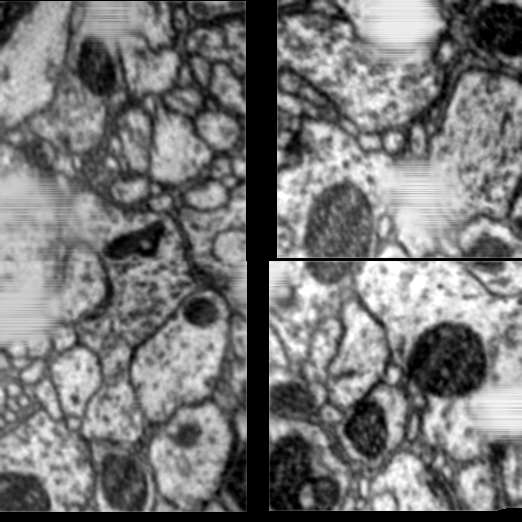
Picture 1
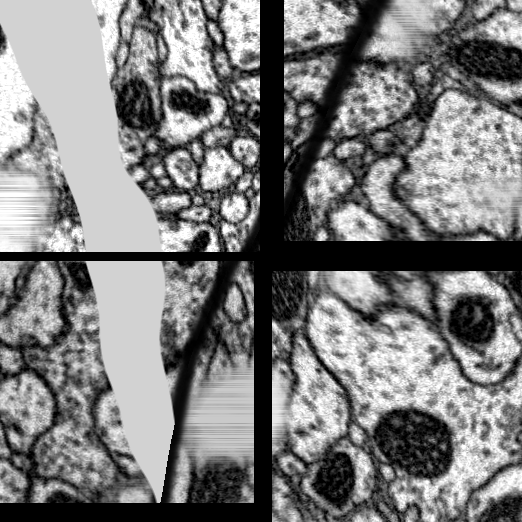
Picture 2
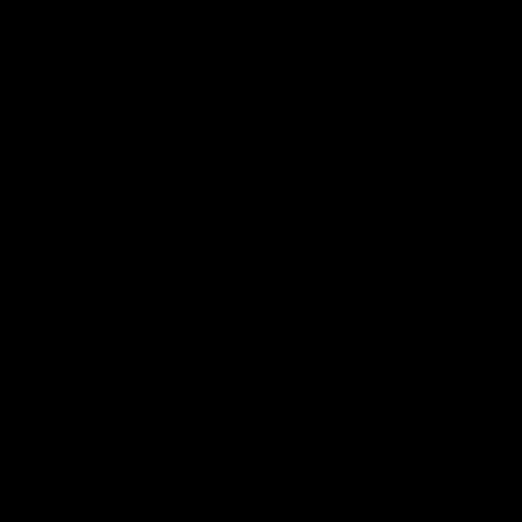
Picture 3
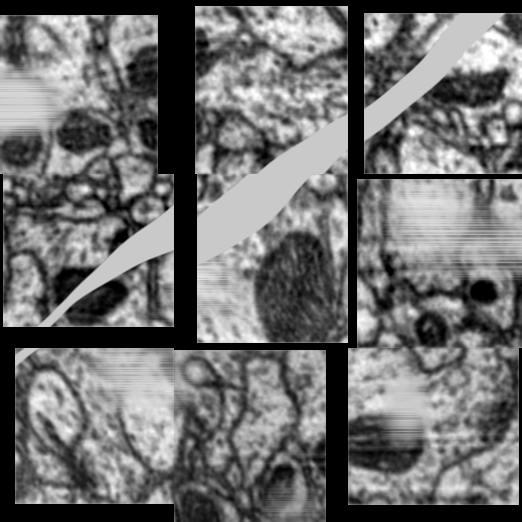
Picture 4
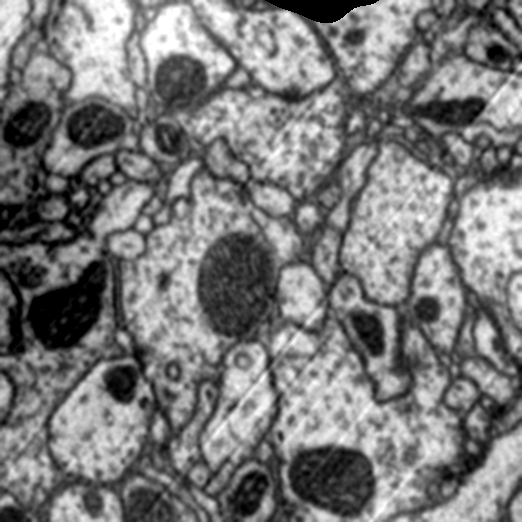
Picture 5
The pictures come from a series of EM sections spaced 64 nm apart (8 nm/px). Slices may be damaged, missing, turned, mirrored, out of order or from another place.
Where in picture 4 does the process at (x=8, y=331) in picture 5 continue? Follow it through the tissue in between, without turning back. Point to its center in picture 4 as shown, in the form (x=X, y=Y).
(x=20, y=313)

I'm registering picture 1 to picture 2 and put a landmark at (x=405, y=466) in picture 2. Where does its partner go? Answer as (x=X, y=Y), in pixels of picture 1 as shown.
(x=436, y=392)

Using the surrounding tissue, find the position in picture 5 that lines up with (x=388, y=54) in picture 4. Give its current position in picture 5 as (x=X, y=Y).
(x=381, y=97)

